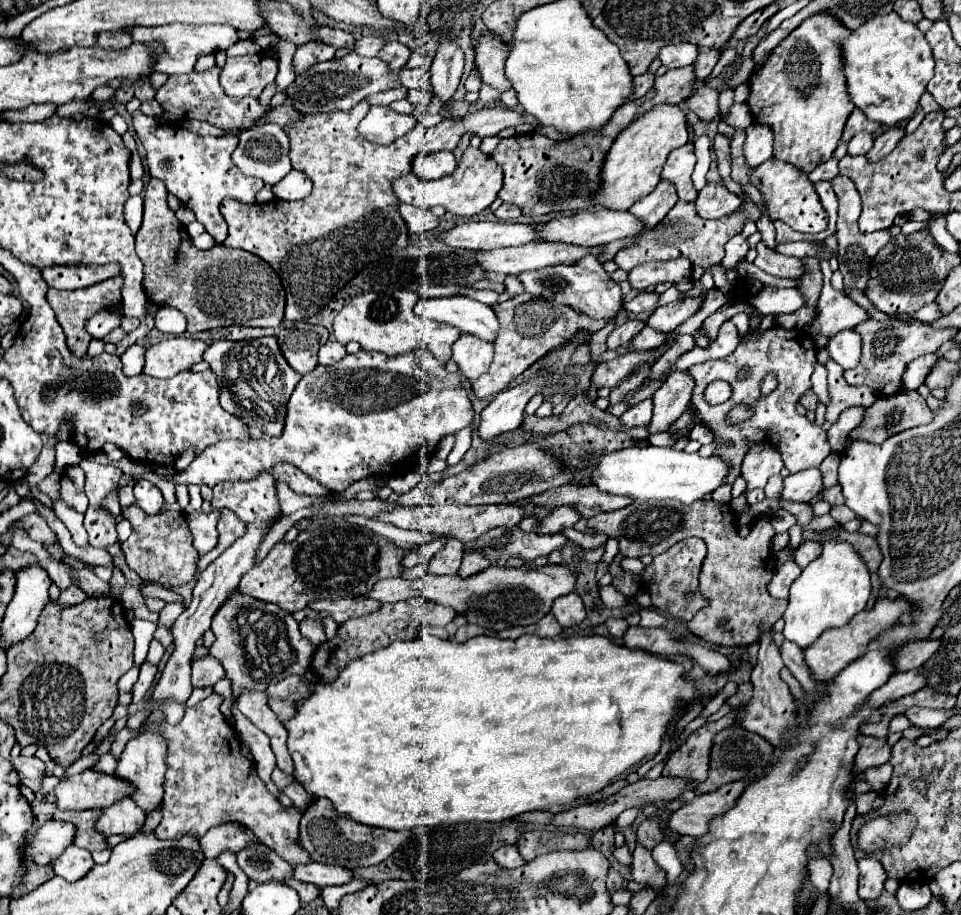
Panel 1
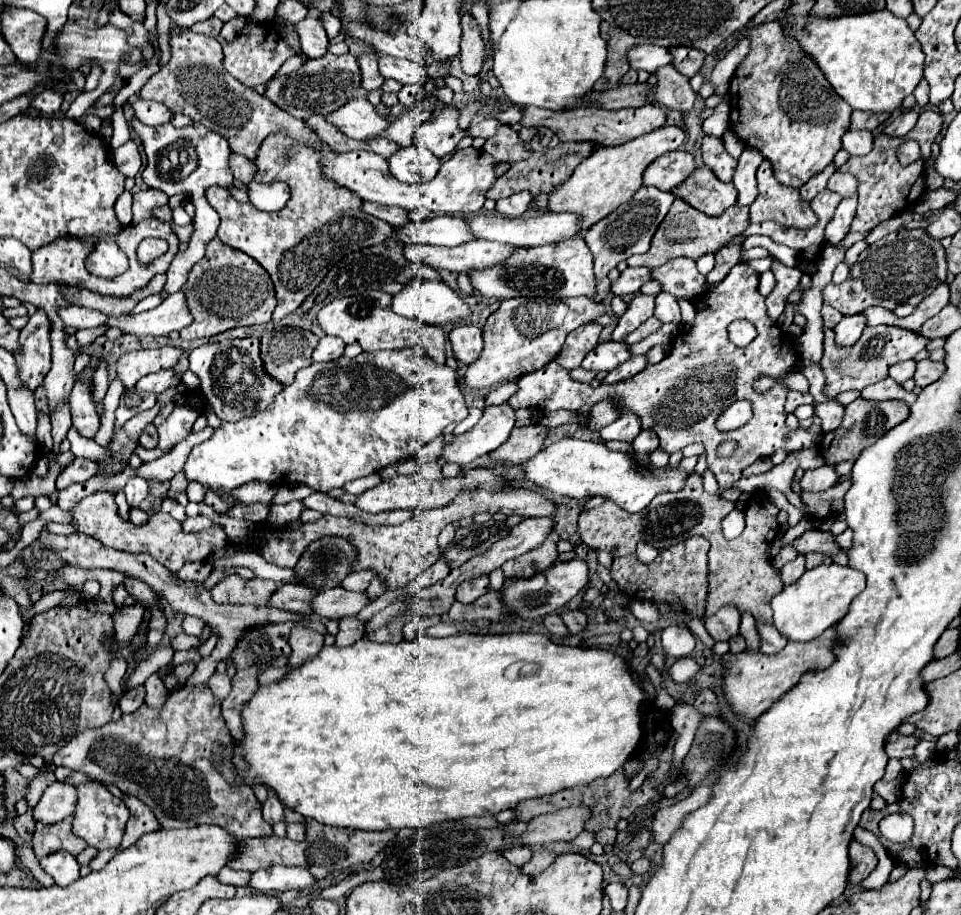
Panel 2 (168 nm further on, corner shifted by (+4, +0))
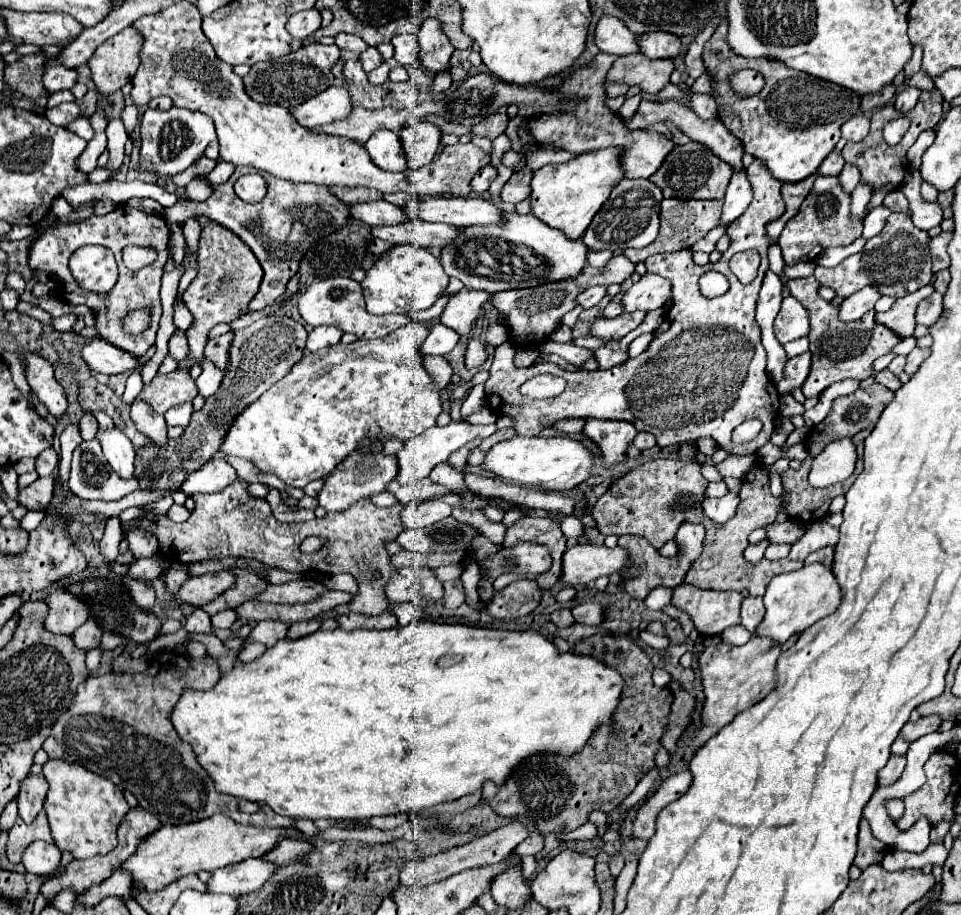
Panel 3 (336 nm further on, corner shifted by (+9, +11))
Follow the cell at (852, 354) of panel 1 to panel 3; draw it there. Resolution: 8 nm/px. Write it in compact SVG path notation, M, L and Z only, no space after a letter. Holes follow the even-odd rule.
M864 287L860 291L856 291L854 295L846 297L844 303L840 305L840 321L850 323L850 321L858 321L864 313L868 313L870 309L874 309L874 303L880 299L880 293L874 287Z

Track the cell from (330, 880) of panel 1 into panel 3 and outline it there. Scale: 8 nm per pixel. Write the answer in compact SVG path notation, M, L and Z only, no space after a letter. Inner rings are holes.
M244 859L230 867L216 869L206 885L212 893L228 893L238 897L260 889L276 871L278 865L266 859Z

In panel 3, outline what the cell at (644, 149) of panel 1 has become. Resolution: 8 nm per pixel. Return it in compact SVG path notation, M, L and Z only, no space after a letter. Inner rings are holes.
M608 147L576 155L564 165L546 165L534 171L532 179L532 211L546 225L564 231L570 239L578 239L610 191L624 179L620 163L620 147Z

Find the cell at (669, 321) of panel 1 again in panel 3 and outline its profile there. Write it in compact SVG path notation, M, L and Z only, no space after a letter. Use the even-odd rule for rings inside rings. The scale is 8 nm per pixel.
M634 311L634 313L622 313L614 319L598 319L596 323L592 323L592 335L602 337L602 339L622 339L624 335L628 335L632 329L636 329L642 319L646 317L644 311Z

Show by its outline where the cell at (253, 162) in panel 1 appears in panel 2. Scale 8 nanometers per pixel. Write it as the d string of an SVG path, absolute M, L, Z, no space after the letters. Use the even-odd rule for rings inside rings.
M231 154L231 156L229 156L229 168L233 170L233 176L235 176L237 180L241 180L243 184L253 182L253 176L255 176L255 172L257 172L257 166L255 166L251 160L243 158L241 154Z

